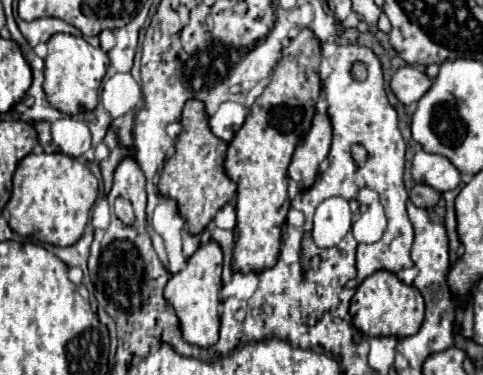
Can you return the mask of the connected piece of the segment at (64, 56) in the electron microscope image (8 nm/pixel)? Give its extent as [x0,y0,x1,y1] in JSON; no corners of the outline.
[44,33,108,115]

